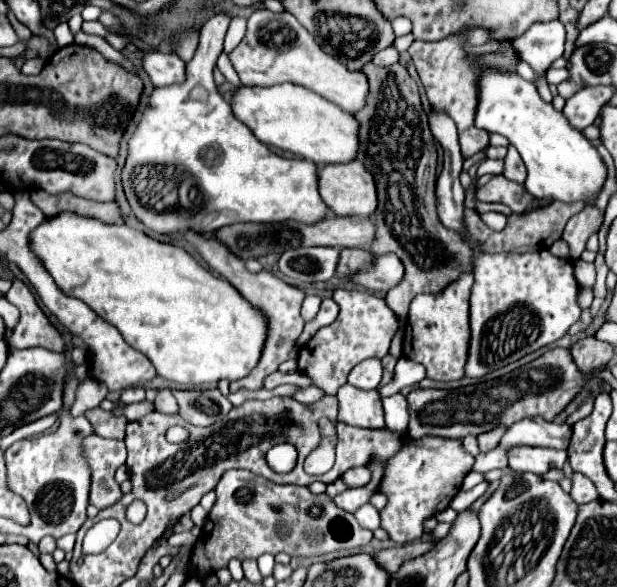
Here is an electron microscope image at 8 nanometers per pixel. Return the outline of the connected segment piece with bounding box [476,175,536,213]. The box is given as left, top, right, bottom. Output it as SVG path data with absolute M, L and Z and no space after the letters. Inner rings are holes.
M494 175L484 187L476 191L476 199L490 203L504 203L514 213L524 213L536 201L534 195L528 195L524 191L522 183L512 183L504 175Z

